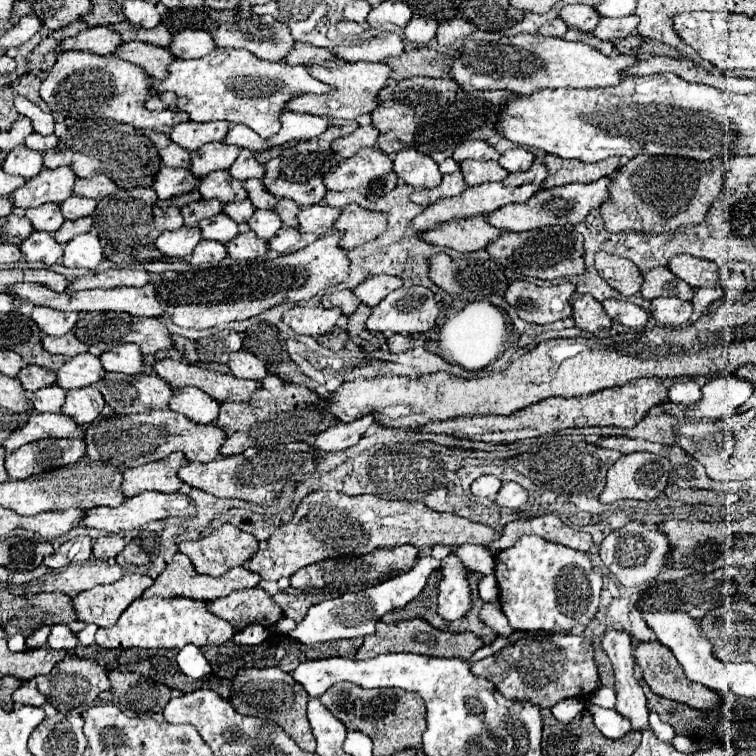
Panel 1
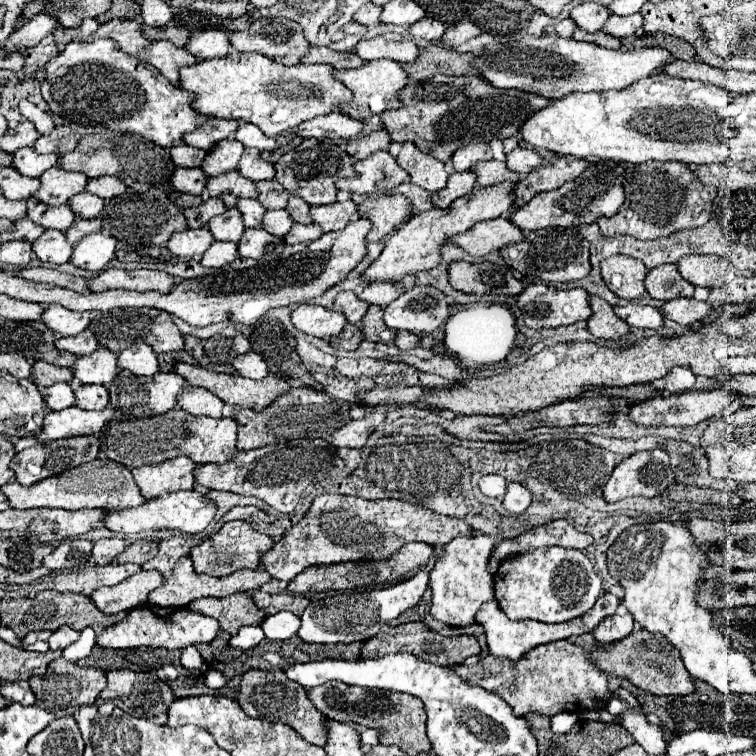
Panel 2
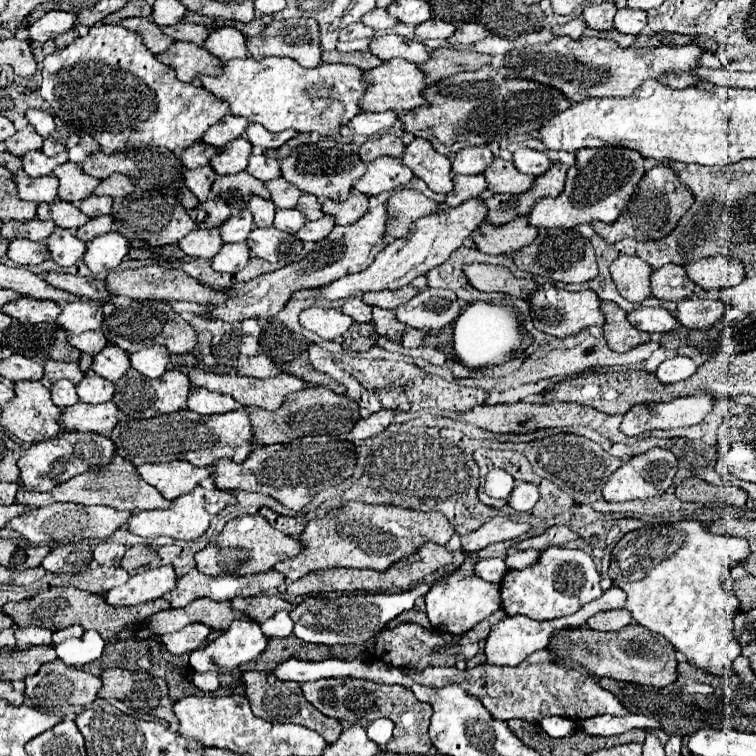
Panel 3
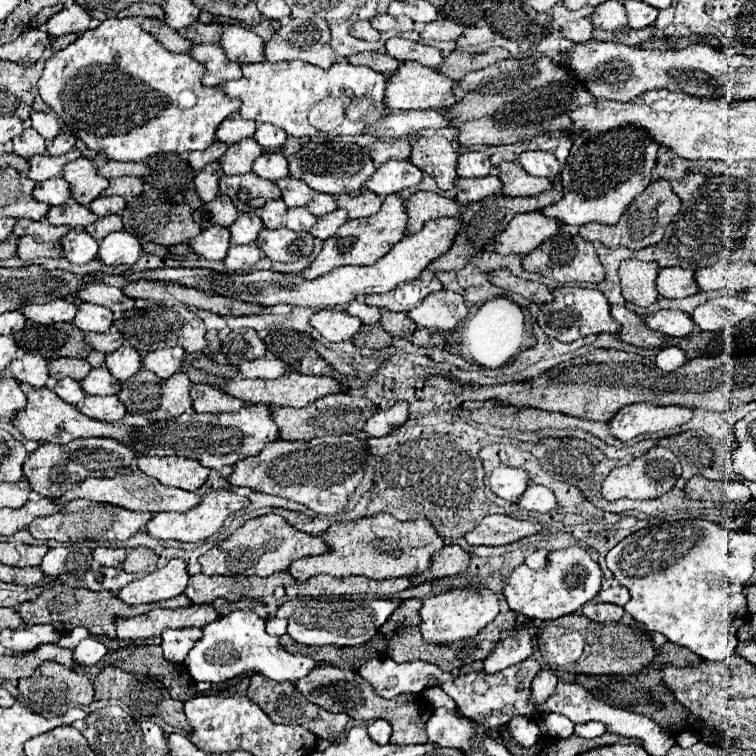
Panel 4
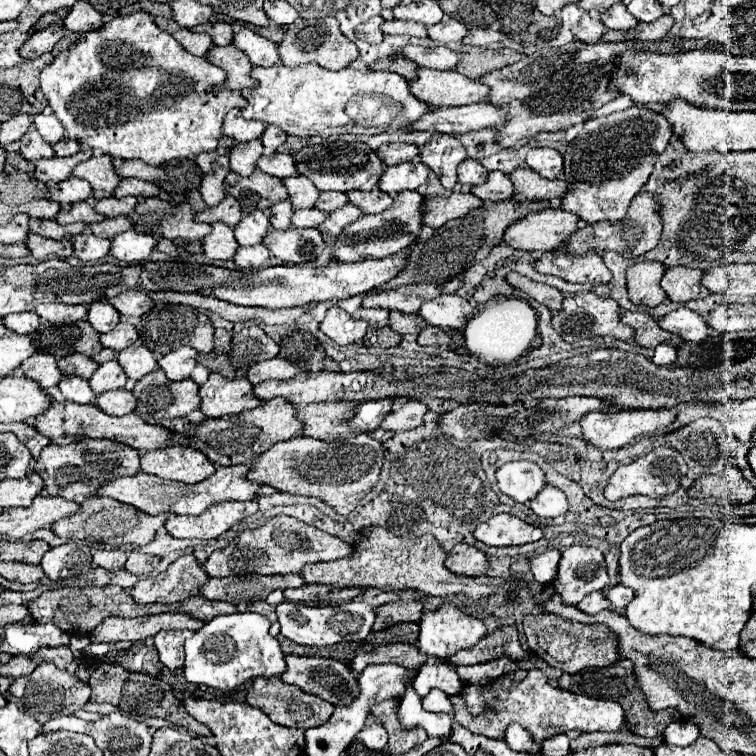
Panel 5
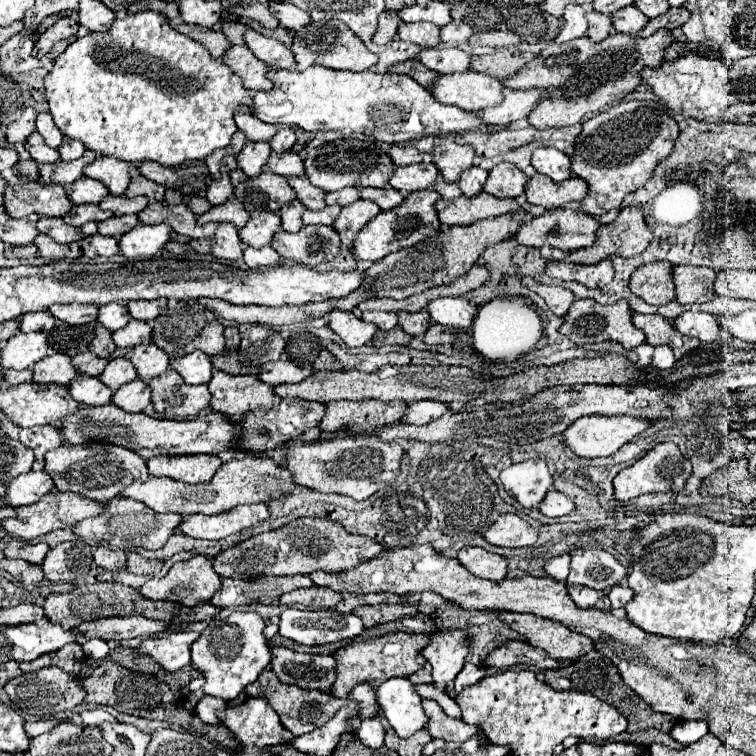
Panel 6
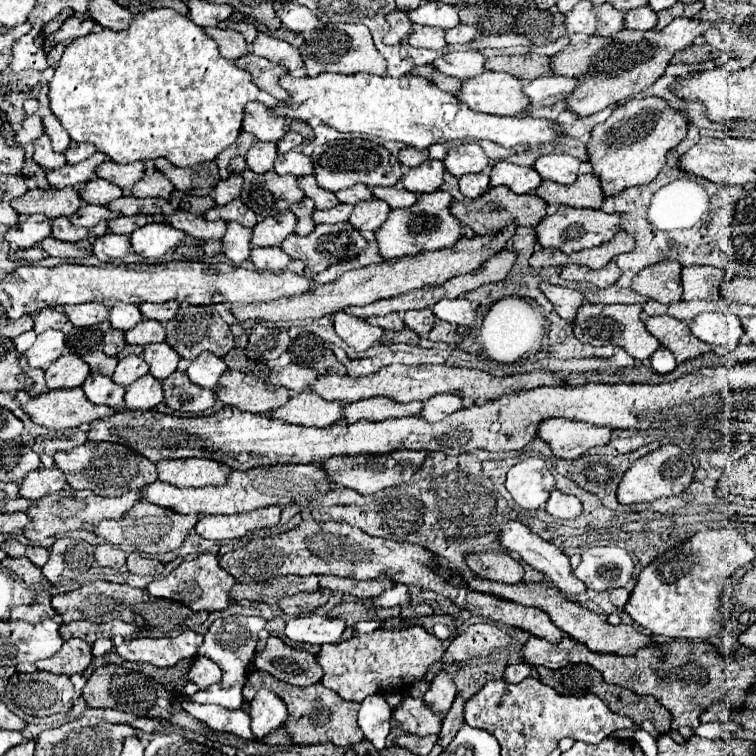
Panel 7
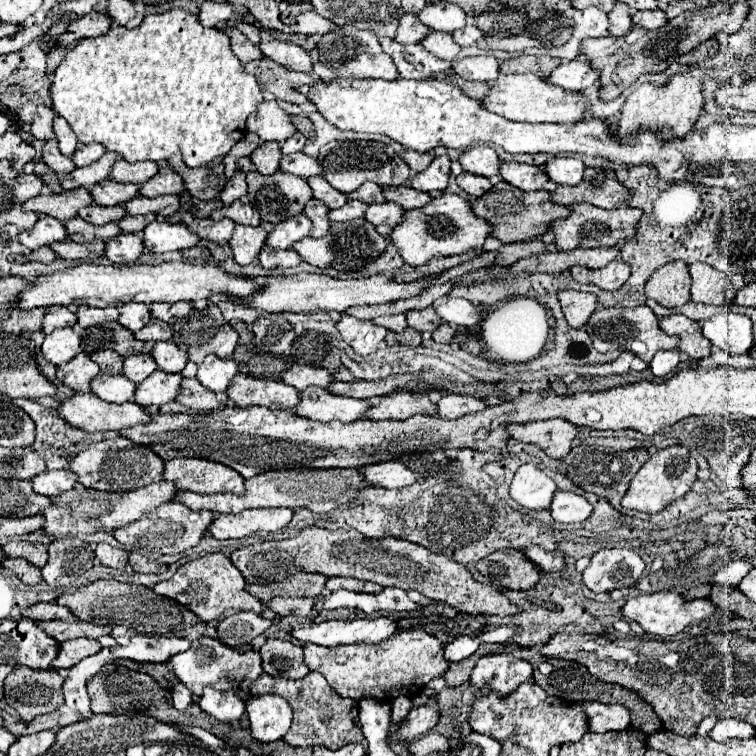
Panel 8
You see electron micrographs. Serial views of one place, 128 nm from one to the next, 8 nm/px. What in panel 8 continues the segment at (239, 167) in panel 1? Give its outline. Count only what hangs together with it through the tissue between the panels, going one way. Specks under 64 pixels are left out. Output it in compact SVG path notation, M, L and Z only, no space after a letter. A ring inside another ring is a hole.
M304 152L282 156L280 170L288 172L288 174L296 174L300 178L308 178L308 176L314 176L314 174L322 172L322 168L318 166L318 160L308 156L308 154L304 154Z

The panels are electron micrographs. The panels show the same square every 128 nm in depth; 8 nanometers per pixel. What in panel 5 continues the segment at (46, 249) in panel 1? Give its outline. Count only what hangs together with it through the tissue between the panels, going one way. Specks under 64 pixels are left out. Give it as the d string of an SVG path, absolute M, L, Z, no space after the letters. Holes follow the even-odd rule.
M84 232L84 234L74 236L72 246L74 246L76 258L80 258L80 260L84 260L84 262L96 262L96 260L108 256L110 240L98 238L98 236L94 236L92 232Z

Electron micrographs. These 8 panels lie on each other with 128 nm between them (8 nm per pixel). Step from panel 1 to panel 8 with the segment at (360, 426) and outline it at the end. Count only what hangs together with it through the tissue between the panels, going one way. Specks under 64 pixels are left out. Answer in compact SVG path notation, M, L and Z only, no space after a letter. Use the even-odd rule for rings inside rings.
M444 394L438 402L438 416L442 418L460 418L472 412L480 412L486 404L480 398L472 396L462 396L462 394Z

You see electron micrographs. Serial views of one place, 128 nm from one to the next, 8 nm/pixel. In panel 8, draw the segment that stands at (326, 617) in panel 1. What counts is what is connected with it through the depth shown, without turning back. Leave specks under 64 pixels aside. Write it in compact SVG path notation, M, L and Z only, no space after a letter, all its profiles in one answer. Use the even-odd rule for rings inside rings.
M366 618L366 620L330 620L310 626L294 626L292 636L300 642L312 642L318 646L340 646L368 642L376 644L390 638L396 632L396 622L390 618Z

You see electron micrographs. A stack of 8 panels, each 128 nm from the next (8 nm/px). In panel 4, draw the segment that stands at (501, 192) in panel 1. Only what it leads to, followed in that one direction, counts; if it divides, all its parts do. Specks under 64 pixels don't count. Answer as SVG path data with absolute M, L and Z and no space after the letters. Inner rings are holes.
M460 216L454 218L438 218L438 220L428 220L424 228L416 234L404 234L404 238L390 248L386 256L382 256L374 266L344 266L336 268L316 280L306 280L298 274L280 274L272 270L260 270L260 272L250 272L250 274L220 274L214 270L206 268L160 268L160 270L150 270L146 274L136 274L136 272L126 272L118 276L104 276L98 278L106 284L124 286L128 280L134 278L148 278L148 280L164 280L164 282L178 282L190 288L206 290L206 292L216 292L220 296L230 296L242 302L252 302L252 304L292 304L292 306L312 306L312 308L336 308L344 306L358 296L366 294L382 294L394 290L398 284L408 282L418 278L430 262L446 254L454 242L454 236L462 228Z

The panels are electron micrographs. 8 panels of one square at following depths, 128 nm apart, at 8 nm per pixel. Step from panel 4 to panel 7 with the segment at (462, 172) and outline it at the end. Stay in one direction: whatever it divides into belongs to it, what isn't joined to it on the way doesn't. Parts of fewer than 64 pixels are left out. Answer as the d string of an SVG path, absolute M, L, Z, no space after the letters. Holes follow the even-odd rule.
M478 172L478 174L464 174L460 178L460 192L466 198L478 198L480 194L484 194L488 190L488 174L486 172Z

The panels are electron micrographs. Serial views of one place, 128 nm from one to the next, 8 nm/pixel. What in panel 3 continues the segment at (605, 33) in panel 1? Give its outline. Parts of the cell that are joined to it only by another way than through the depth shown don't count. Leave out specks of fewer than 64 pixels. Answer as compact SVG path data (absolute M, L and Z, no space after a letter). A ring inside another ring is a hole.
M622 8L614 16L614 28L618 32L622 32L622 34L634 34L634 36L638 36L644 26L646 26L646 12L644 10Z

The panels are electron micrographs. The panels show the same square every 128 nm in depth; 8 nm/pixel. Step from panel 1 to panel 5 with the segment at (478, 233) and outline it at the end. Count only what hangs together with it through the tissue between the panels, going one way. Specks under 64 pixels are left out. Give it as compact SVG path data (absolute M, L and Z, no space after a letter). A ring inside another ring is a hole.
M562 208L532 212L520 218L516 224L510 224L502 240L516 250L556 250L574 234L574 230L578 228L578 220L578 216Z

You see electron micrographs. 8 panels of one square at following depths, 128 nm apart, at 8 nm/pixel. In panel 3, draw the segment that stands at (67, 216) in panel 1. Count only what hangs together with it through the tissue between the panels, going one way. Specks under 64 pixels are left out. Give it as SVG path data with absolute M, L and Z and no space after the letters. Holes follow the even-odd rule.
M88 196L84 202L78 204L78 208L88 218L96 218L96 216L102 216L102 214L110 214L112 212L112 198L110 196Z

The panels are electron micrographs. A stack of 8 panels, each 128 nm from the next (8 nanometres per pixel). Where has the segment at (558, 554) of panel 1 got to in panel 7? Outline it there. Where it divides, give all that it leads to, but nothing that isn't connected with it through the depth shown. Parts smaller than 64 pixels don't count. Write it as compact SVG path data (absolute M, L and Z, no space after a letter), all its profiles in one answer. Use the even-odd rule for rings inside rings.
M598 546L582 554L574 576L580 578L590 590L614 590L626 586L634 576L634 562L624 548Z

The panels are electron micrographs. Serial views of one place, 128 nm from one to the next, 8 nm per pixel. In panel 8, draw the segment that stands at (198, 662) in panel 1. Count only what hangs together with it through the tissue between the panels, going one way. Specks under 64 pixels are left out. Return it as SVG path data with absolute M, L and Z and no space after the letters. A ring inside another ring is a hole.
M240 612L240 614L232 614L220 620L220 624L216 626L216 638L228 648L238 650L244 644L250 644L254 636L266 632L270 626L272 622L262 618L260 614ZM204 690L198 700L200 708L214 716L220 722L234 724L246 712L246 702L240 700L234 692L218 692L218 690Z

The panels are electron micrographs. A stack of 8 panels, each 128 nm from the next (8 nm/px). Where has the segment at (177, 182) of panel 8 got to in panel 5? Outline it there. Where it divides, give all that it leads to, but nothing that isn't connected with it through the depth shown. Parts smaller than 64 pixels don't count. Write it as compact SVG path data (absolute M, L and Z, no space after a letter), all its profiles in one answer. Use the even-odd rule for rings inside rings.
M122 178L120 186L114 192L116 198L124 198L124 196L148 198L148 196L156 196L156 194L158 194L158 188L152 182L144 182L138 178Z

